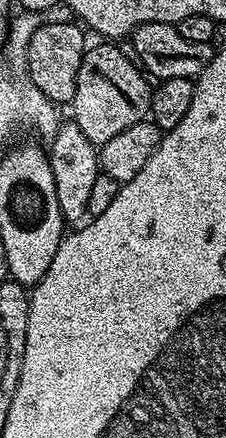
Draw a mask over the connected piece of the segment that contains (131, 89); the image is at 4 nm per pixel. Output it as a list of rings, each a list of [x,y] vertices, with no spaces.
[[[100,44],[104,45],[96,45],[93,49],[92,46],[85,48],[76,76],[74,99],[70,103],[71,120],[82,129],[90,143],[97,147],[105,145],[110,139],[114,139],[114,135],[126,131],[126,127],[134,127],[134,123],[149,116],[153,90],[141,66],[116,46],[119,44]]]

